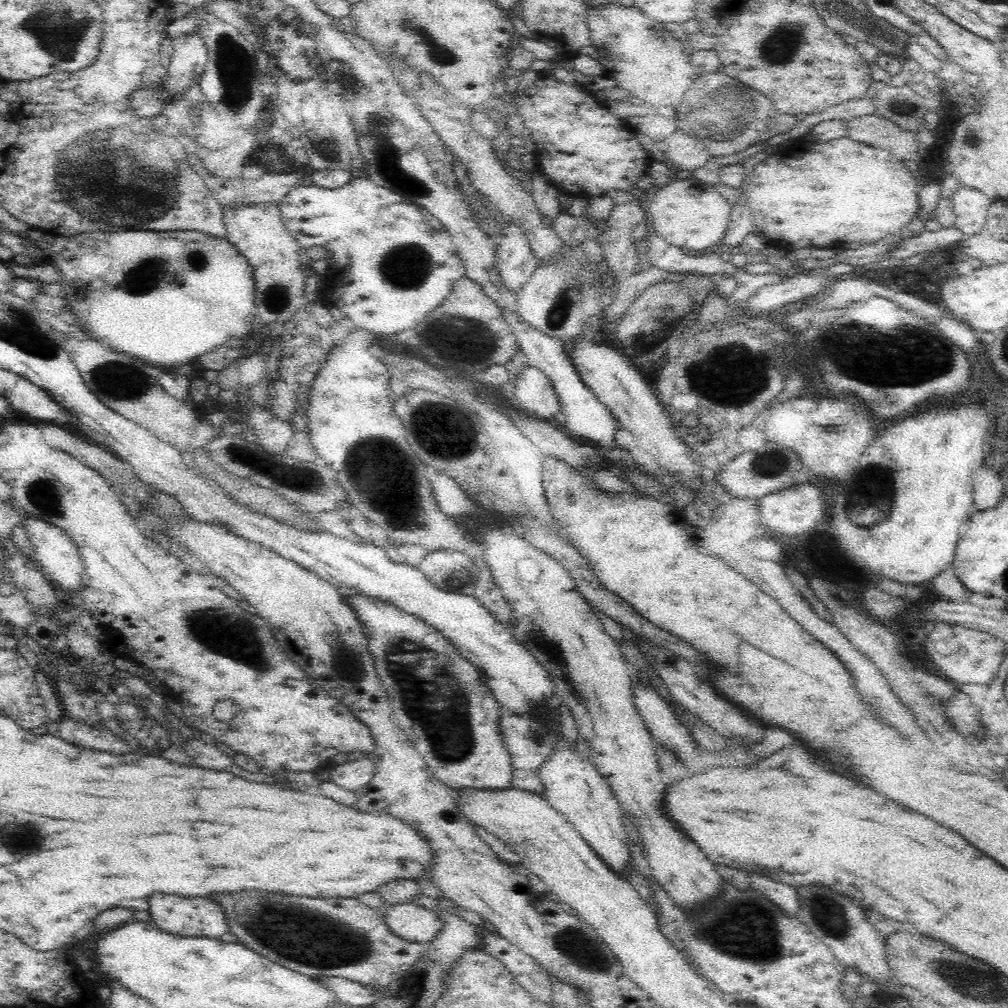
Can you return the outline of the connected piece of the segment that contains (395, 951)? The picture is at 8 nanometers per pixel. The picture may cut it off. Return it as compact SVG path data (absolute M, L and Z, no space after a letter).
M264 890L214 894L212 900L224 908L230 932L240 938L240 944L272 962L313 978L336 976L383 992L400 974L425 958L423 945L400 938L388 928L380 904L376 904L378 908L368 908L356 898L308 898Z

